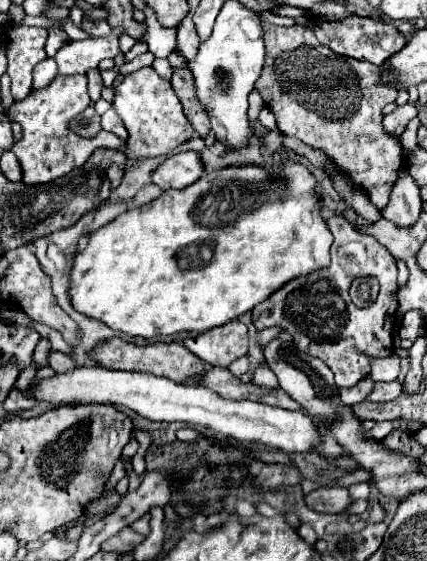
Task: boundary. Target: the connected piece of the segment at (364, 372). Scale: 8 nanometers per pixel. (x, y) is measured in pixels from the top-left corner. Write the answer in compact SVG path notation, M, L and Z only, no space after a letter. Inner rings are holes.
M337 215L327 219L329 231L335 241L331 247L331 265L325 271L307 275L305 279L293 279L275 291L261 307L253 309L255 327L281 327L293 337L293 345L311 355L319 357L333 373L339 387L353 387L359 379L369 375L367 355L387 357L393 351L393 327L397 315L397 265L395 257L377 239L357 231L353 223ZM363 275L375 276L380 284L379 299L369 309L355 309L349 287L353 279Z

